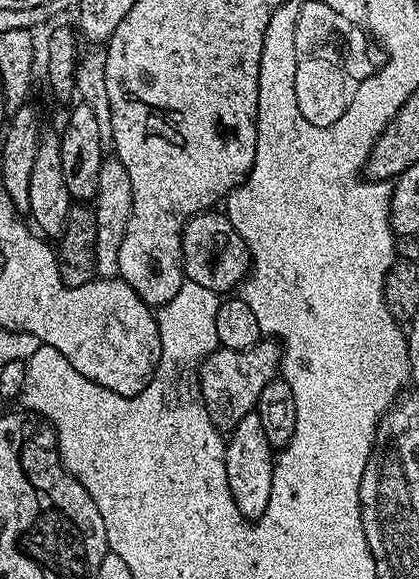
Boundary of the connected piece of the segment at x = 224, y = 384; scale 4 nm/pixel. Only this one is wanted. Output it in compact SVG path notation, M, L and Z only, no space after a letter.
M260 340L248 350L216 348L203 359L197 371L197 390L209 416L220 431L230 432L241 419L258 407L261 388L277 376L281 366L281 346L275 340Z

